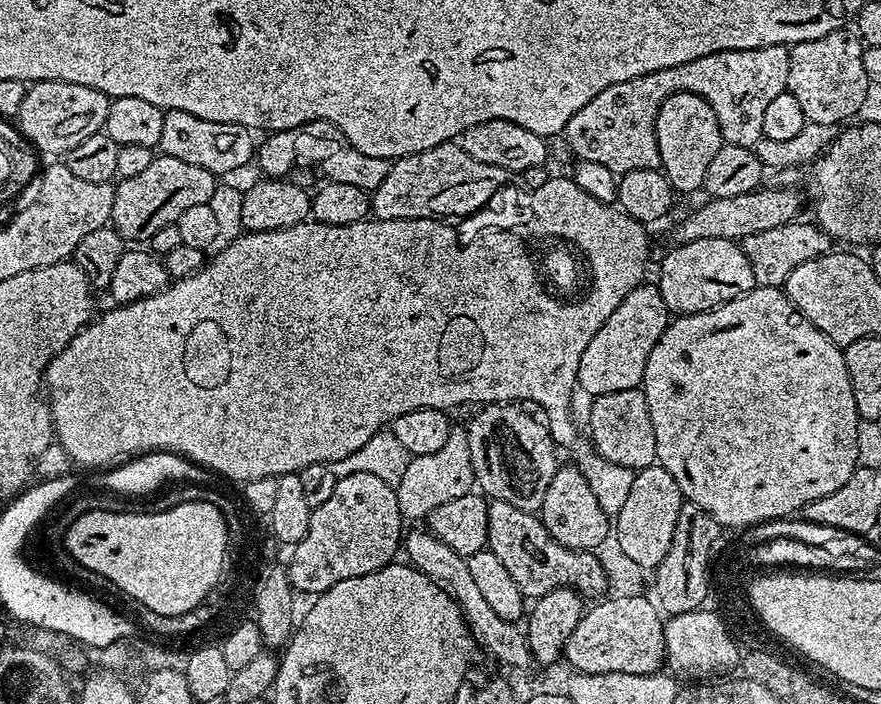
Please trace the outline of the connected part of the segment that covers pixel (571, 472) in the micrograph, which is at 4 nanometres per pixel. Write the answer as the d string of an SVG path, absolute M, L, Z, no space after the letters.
M574 466L567 467L557 467L554 478L550 478L550 486L546 486L546 498L542 498L538 513L540 521L562 546L579 552L599 549L599 544L607 536L609 539L610 517L602 514L602 506L598 506L598 498L594 498L590 486L586 486L586 478L582 478Z

